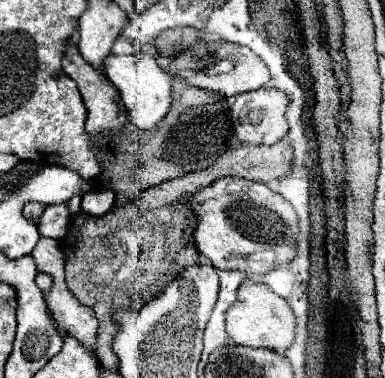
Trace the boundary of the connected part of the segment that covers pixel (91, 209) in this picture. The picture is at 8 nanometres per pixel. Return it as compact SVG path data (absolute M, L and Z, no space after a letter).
M96 191L96 193L86 193L82 197L82 211L86 215L106 215L114 205L114 193L112 191Z

